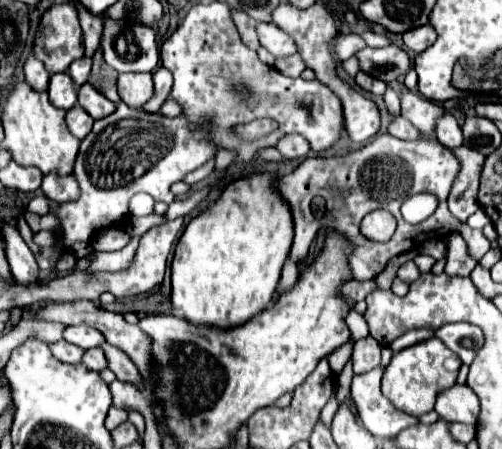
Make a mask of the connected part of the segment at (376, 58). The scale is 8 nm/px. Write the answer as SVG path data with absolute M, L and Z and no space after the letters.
M388 45L382 49L374 47L364 47L362 51L356 53L360 59L360 69L366 71L368 75L382 79L386 83L398 79L406 71L410 71L410 55L400 49L398 45Z

